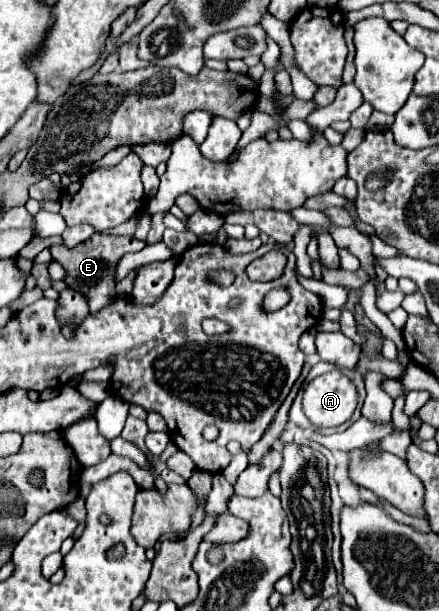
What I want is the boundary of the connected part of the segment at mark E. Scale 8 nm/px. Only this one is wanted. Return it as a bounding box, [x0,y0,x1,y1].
[50,234,146,314]

